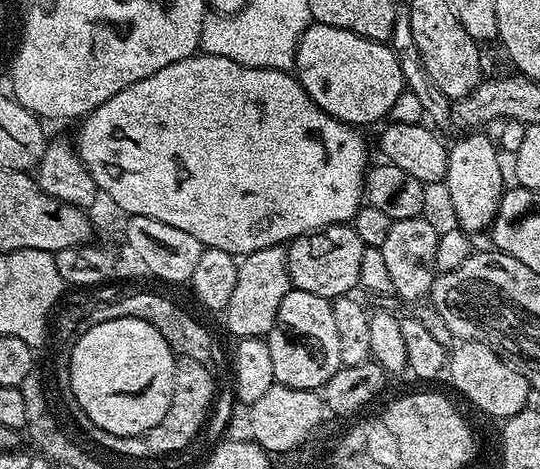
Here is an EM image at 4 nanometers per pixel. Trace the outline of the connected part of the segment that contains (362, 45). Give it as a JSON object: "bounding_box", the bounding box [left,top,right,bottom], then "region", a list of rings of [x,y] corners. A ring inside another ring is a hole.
{"bounding_box":[295,23,407,127],"region":[[[316,23],[310,24],[309,28],[301,33],[297,44],[295,76],[307,91],[307,95],[324,113],[331,115],[336,121],[342,121],[344,125],[354,127],[366,127],[365,125],[375,124],[380,117],[388,118],[388,113],[396,107],[401,92],[404,94],[407,89],[399,59],[386,42],[372,41],[346,29]]]}

